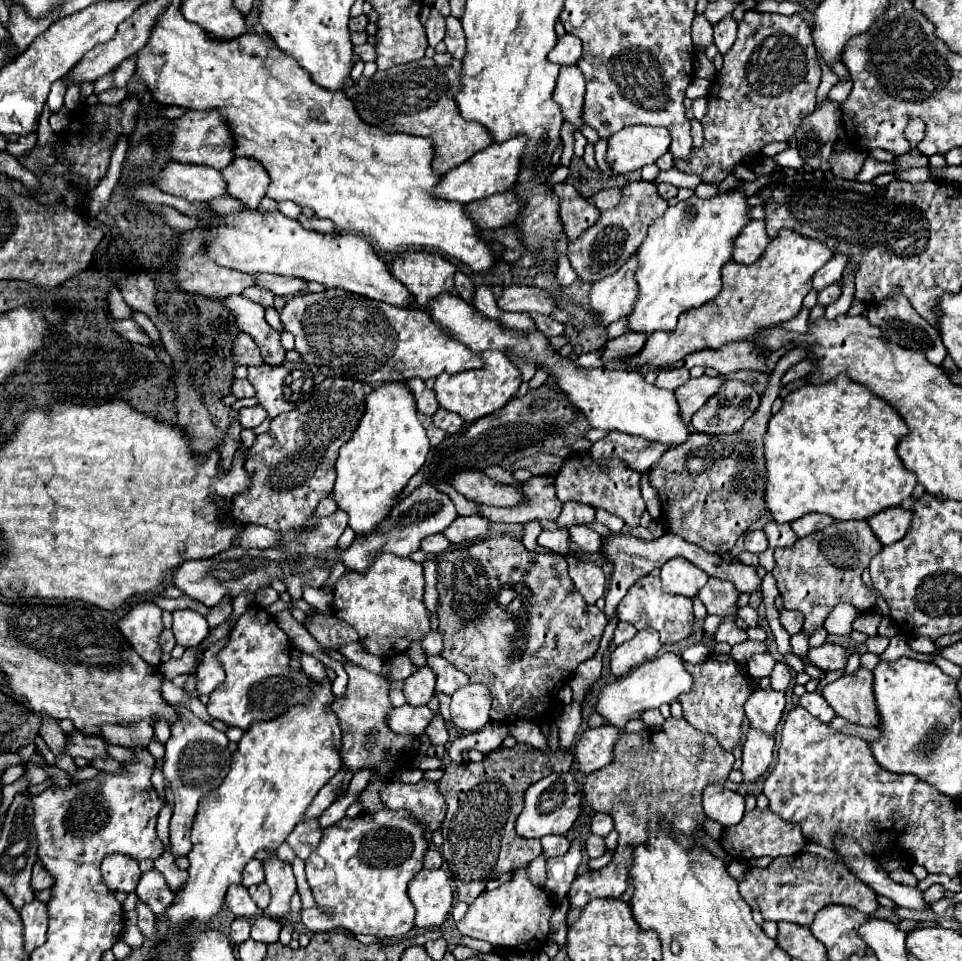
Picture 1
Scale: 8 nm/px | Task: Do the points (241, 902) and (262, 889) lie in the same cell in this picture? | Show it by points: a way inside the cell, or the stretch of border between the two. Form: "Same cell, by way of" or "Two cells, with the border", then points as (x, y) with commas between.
Two cells, with the border (249, 887), (249, 893), (252, 897), (252, 900), (256, 902), (256, 904), (261, 908), (261, 911), (263, 913)

